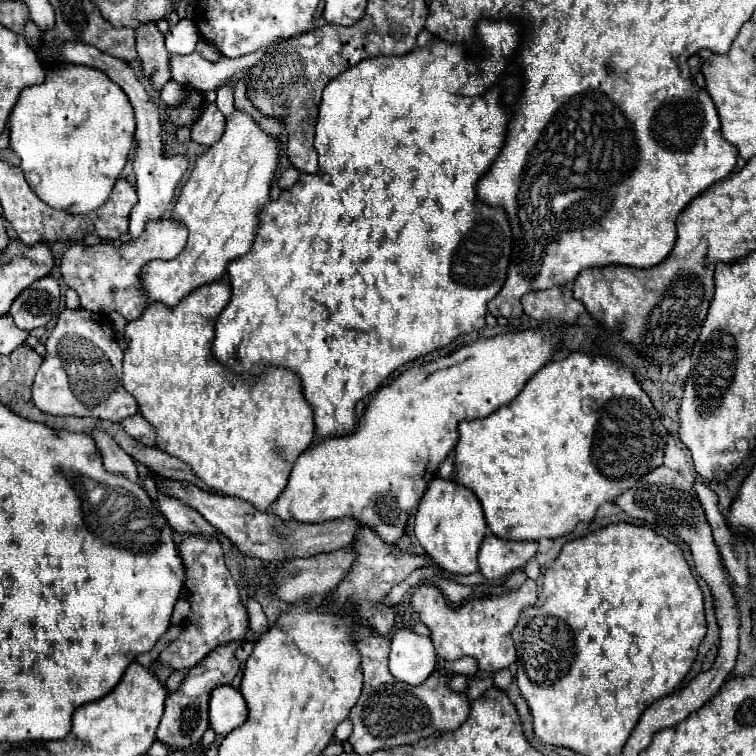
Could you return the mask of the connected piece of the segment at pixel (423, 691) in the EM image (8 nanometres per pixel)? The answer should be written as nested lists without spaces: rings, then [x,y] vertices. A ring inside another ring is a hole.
[[[370,633],[358,643],[362,655],[364,671],[364,689],[358,703],[352,707],[348,719],[354,723],[354,733],[350,743],[358,755],[368,755],[380,749],[412,745],[418,739],[426,739],[434,733],[458,729],[470,711],[470,701],[466,693],[456,693],[450,689],[452,675],[446,671],[432,673],[422,685],[406,685],[392,677],[388,671],[388,653],[390,641],[380,633]]]

